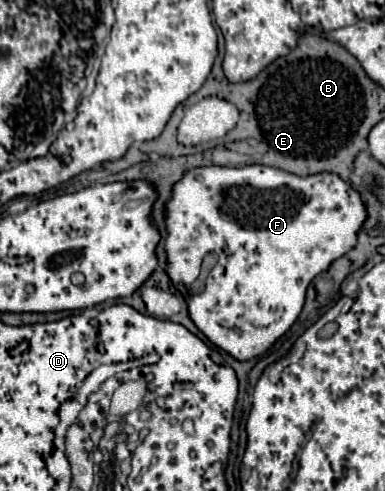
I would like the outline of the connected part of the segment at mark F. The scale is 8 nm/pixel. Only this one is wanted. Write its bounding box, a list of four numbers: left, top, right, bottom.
[165,165,367,361]

